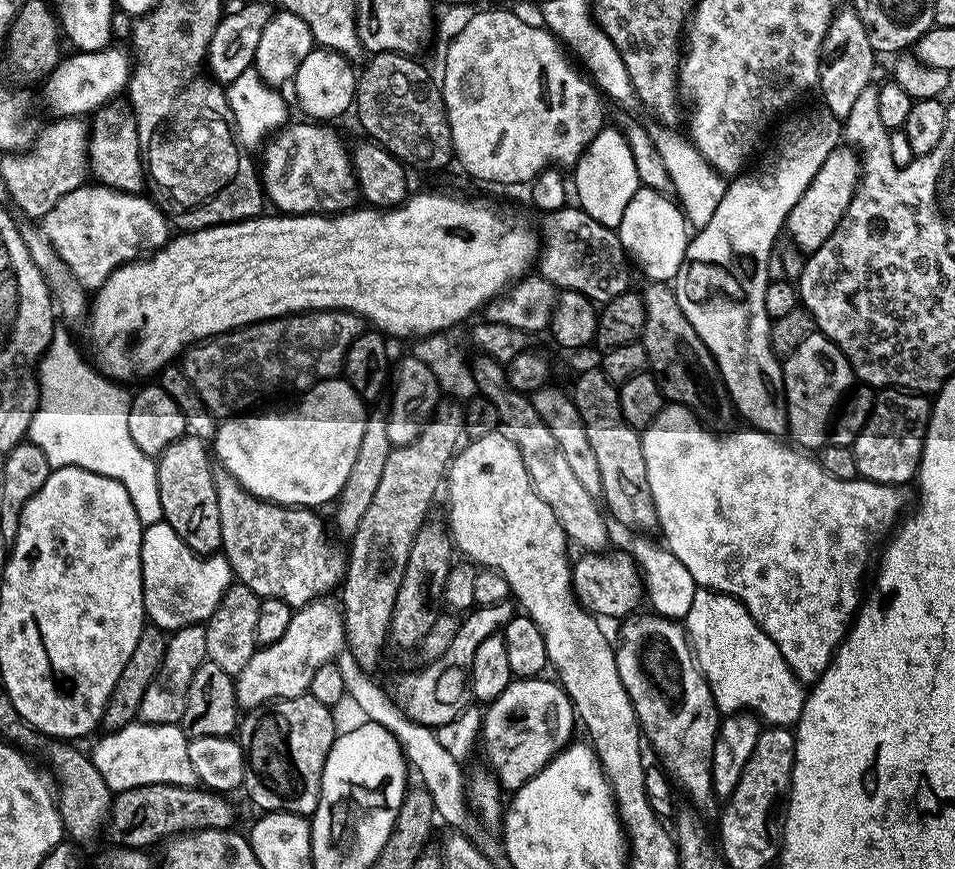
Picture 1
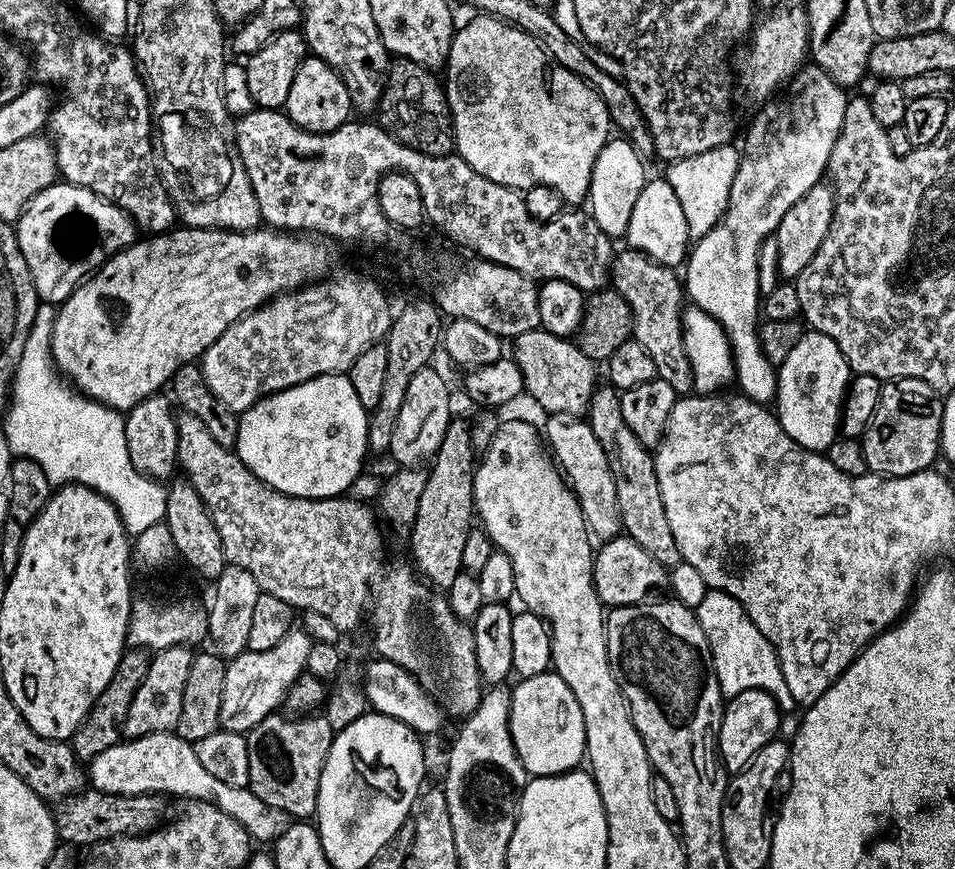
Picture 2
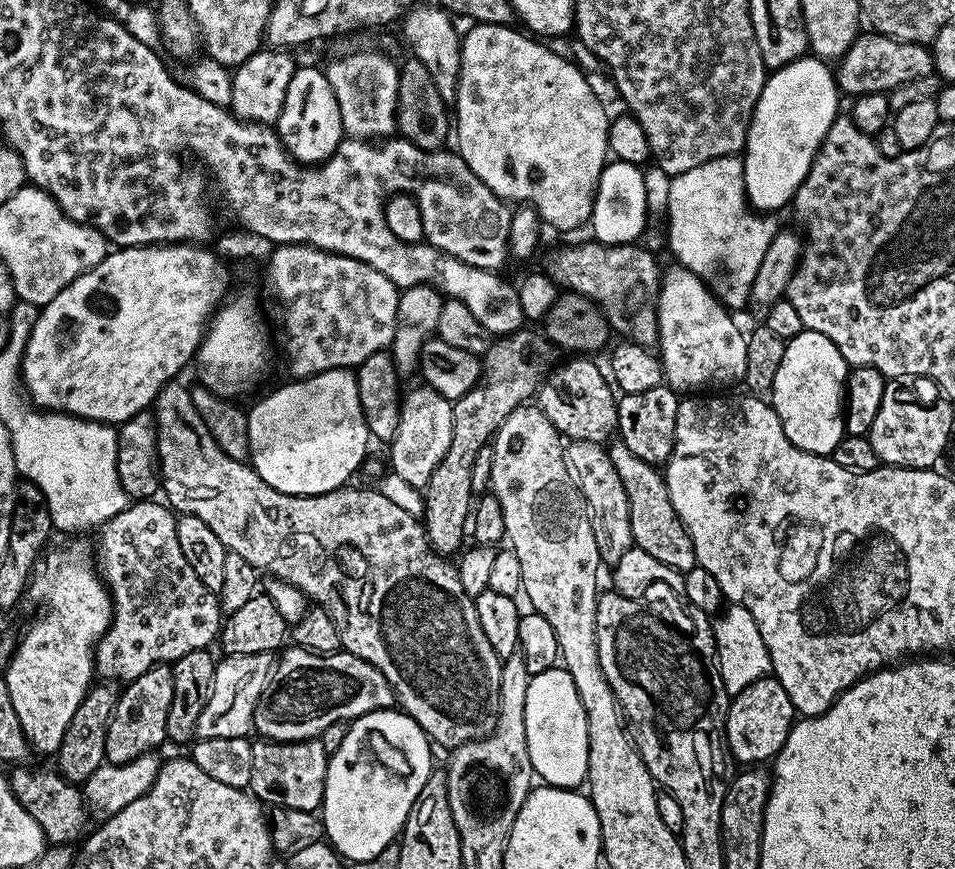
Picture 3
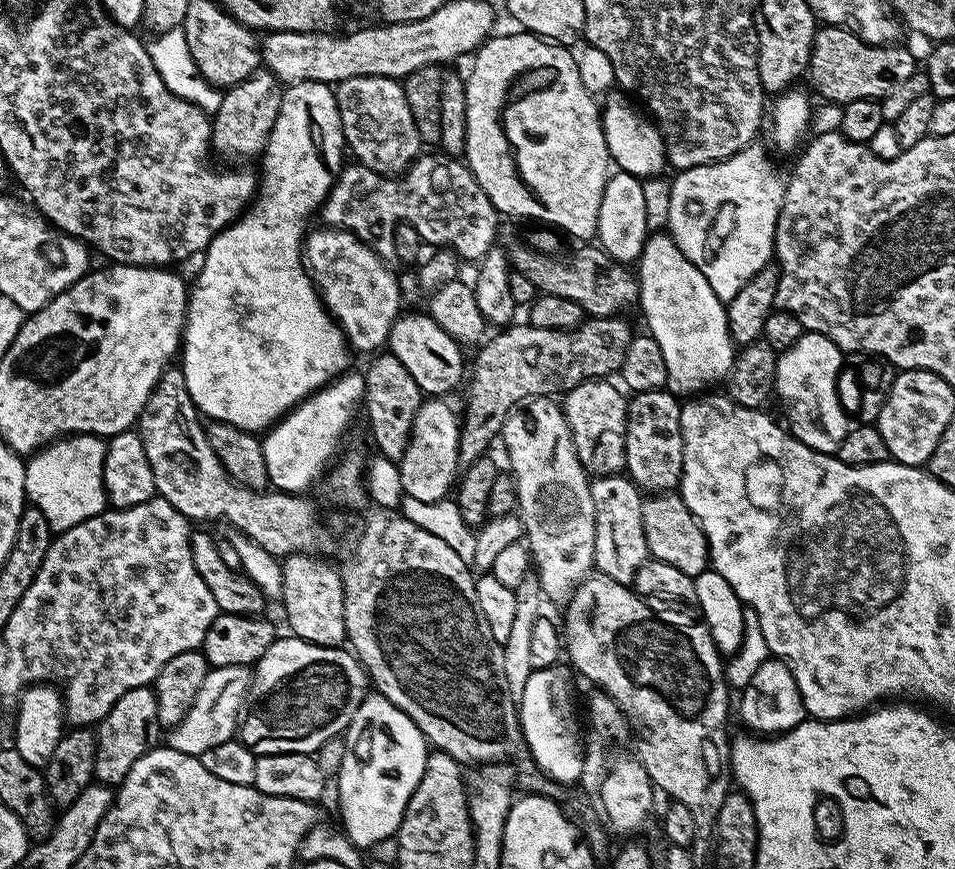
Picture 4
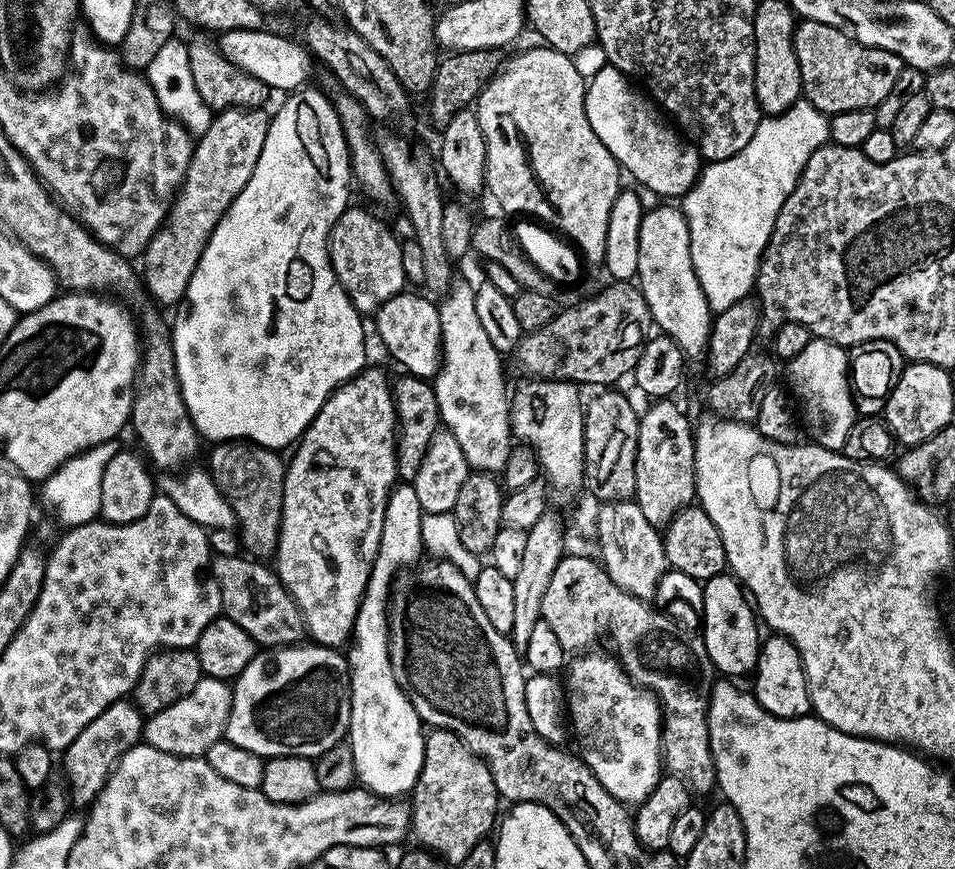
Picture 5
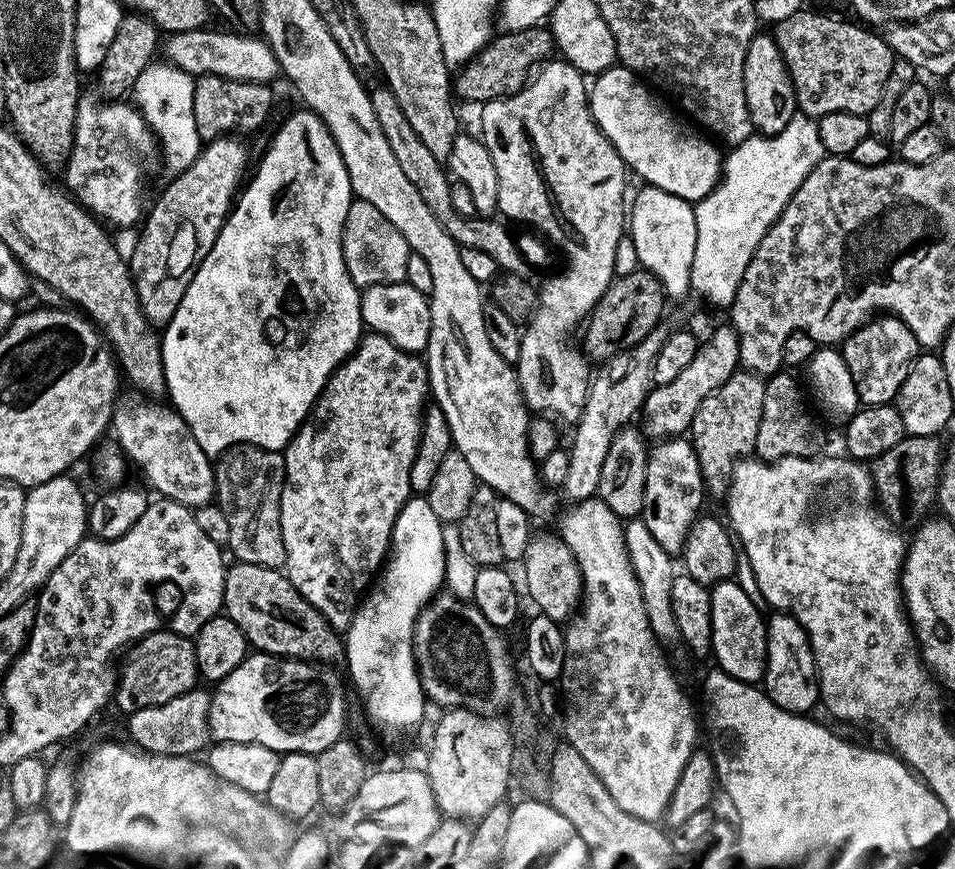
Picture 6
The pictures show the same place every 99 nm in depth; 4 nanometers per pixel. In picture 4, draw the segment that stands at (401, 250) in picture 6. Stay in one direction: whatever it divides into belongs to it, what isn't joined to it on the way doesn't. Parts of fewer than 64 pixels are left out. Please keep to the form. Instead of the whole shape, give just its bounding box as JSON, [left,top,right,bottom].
[302,226,401,353]

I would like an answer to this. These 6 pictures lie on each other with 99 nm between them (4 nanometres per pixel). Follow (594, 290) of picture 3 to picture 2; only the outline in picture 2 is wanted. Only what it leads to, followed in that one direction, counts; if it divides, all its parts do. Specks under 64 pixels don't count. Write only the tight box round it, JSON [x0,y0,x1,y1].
[610,251,692,394]

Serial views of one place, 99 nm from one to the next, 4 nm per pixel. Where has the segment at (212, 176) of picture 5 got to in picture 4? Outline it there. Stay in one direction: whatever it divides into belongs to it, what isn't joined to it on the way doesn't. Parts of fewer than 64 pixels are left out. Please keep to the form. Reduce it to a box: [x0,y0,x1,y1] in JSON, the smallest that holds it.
[211,70,282,160]

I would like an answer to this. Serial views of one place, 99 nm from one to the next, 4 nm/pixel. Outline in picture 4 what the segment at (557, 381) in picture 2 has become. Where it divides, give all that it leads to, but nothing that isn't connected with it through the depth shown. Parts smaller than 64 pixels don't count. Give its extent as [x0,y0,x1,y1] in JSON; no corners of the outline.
[562,379,628,477]

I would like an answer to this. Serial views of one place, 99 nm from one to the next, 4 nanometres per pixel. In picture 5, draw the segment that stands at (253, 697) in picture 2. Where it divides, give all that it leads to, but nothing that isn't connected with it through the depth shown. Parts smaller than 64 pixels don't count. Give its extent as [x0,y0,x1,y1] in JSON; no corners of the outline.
[143,676,232,757]

